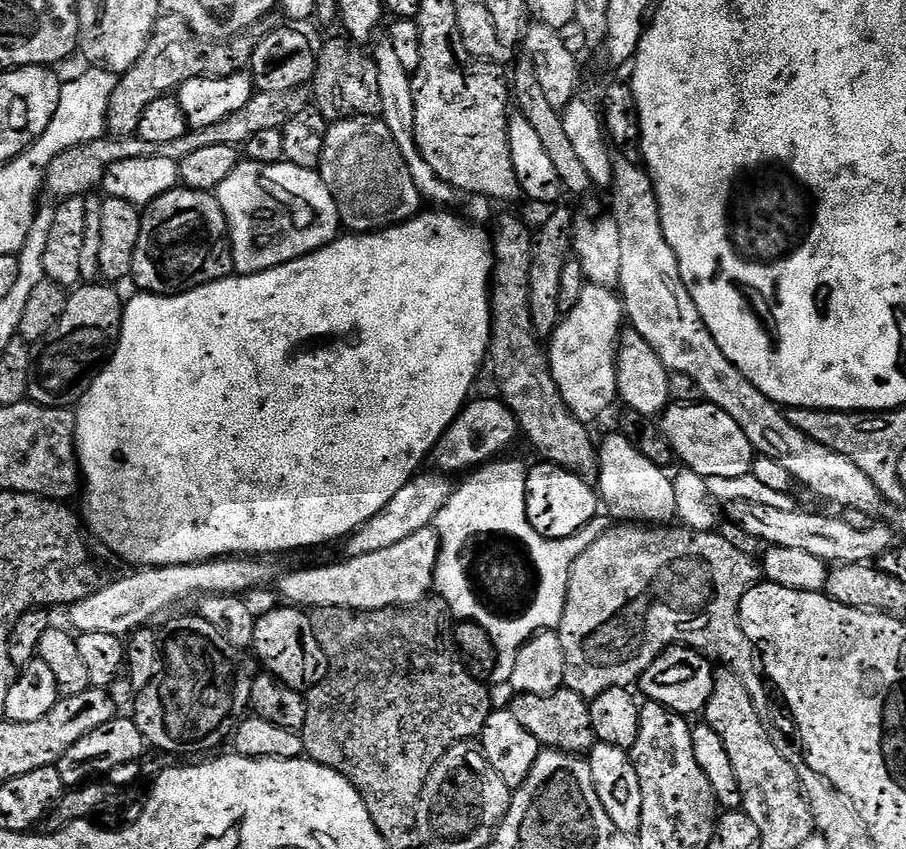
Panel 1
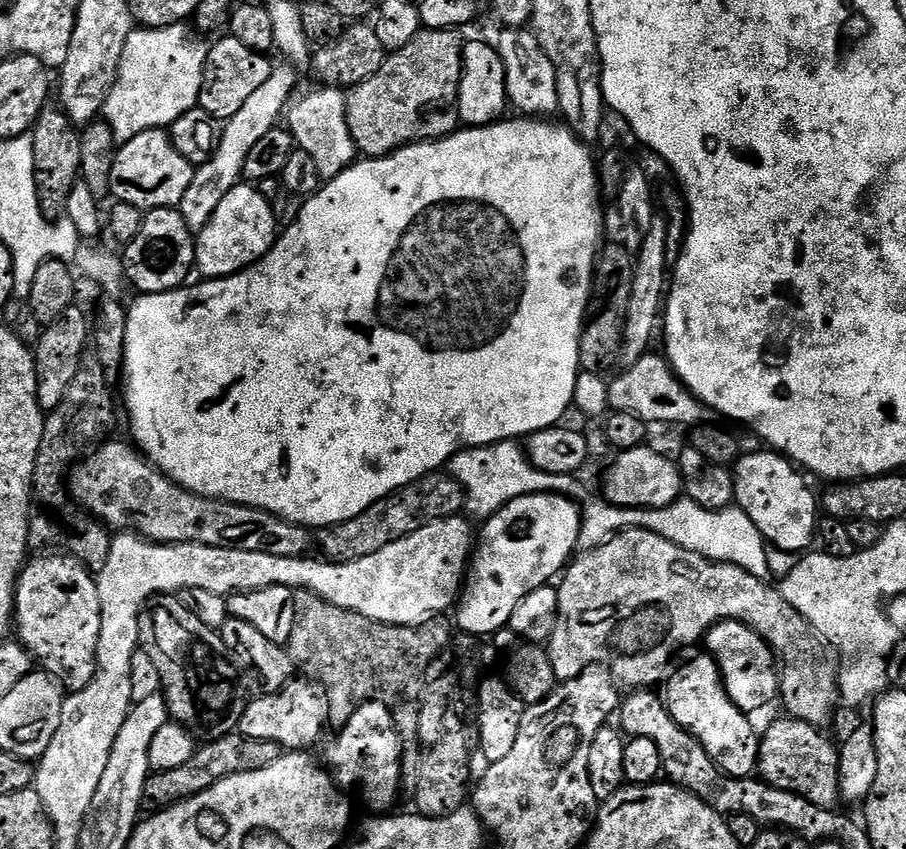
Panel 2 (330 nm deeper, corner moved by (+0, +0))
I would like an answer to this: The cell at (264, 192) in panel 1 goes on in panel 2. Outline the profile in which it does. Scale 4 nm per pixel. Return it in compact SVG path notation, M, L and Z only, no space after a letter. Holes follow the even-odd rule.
M241 182L232 188L230 194L222 198L218 210L214 210L210 222L206 222L206 226L196 236L195 271L201 272L201 277L218 280L222 276L233 276L267 256L278 235L272 208L270 201L262 198L255 186Z

